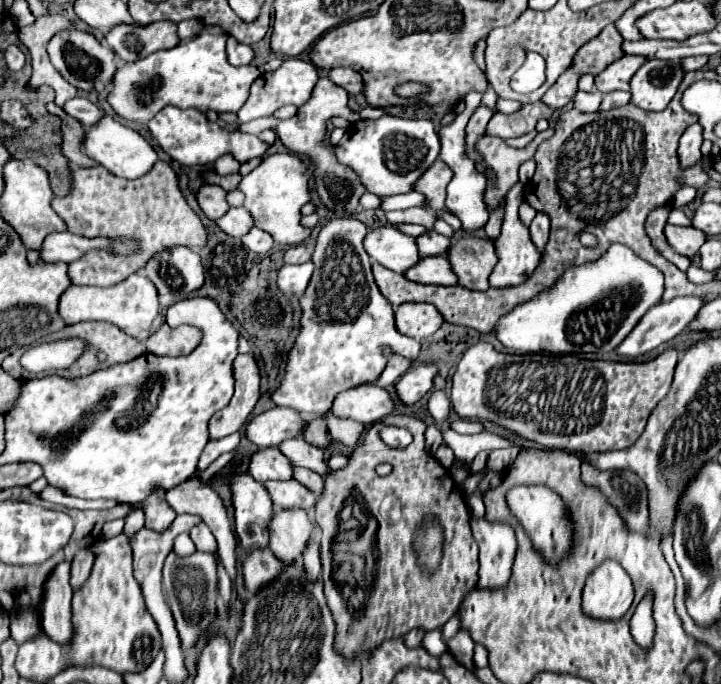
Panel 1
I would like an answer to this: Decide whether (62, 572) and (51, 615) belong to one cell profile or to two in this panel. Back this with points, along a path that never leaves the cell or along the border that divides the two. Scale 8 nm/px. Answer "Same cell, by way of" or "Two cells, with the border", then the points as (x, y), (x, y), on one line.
Same cell, by way of (59, 594)

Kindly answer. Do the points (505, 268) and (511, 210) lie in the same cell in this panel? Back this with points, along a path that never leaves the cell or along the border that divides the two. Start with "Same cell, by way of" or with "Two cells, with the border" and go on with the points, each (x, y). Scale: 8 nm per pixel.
Same cell, by way of (514, 240)

